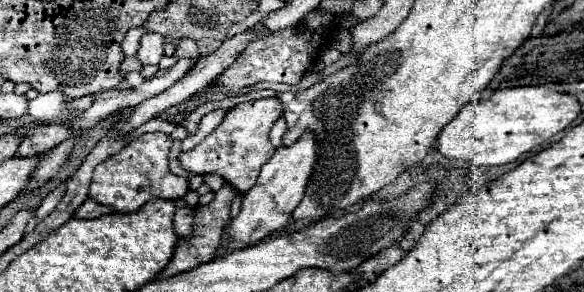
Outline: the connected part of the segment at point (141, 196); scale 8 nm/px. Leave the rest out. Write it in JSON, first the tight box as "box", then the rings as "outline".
{"box":[89,133,189,213],"outline":[[[145,133],[137,137],[133,143],[123,147],[117,155],[105,159],[95,167],[89,197],[101,205],[109,205],[121,213],[141,209],[149,199],[183,199],[189,191],[189,183],[183,177],[177,177],[169,171],[169,155],[171,137],[165,133]]]}

